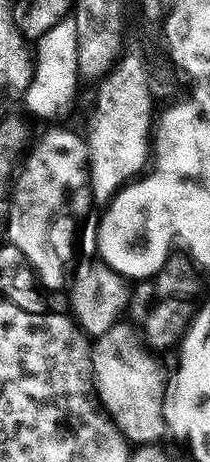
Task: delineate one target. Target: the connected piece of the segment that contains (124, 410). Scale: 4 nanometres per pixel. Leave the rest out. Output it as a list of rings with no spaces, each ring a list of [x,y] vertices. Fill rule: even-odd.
[[[118,322],[113,328],[108,329],[90,345],[90,373],[93,381],[93,390],[108,417],[113,418],[114,423],[126,441],[134,445],[152,445],[158,443],[162,435],[166,433],[165,418],[162,416],[162,408],[165,396],[161,393],[161,378],[167,374],[161,372],[164,363],[145,344],[138,329],[130,323]]]

